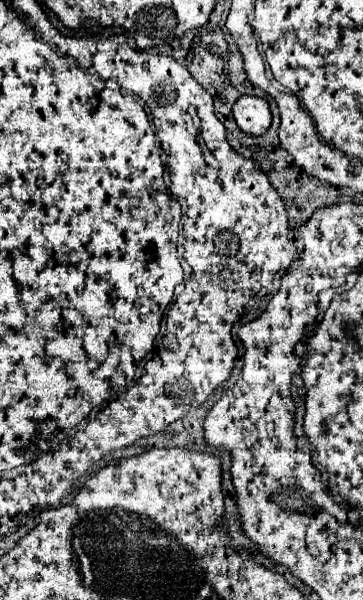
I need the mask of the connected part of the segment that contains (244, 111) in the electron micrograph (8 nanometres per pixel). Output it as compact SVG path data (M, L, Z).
M240 96L232 106L232 112L238 128L244 134L252 134L252 136L264 134L272 122L268 102L258 96Z

